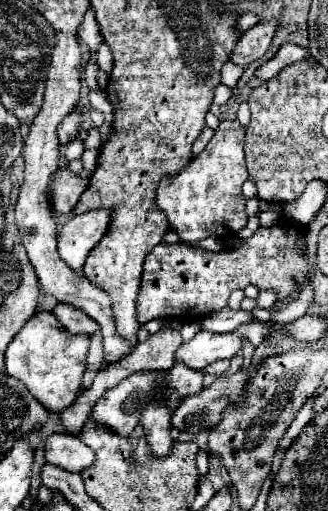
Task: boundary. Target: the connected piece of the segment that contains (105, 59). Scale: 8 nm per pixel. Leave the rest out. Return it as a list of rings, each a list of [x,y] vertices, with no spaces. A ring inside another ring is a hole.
[[[102,43],[98,50],[97,54],[97,64],[99,67],[107,72],[111,73],[113,68],[113,57],[110,48],[106,45],[106,43]]]

